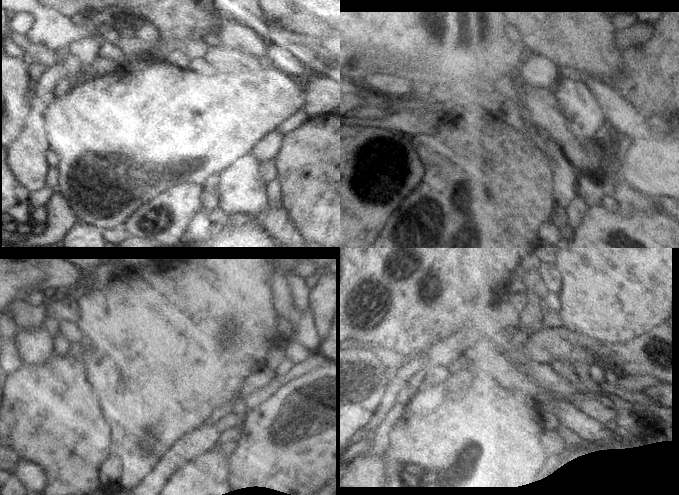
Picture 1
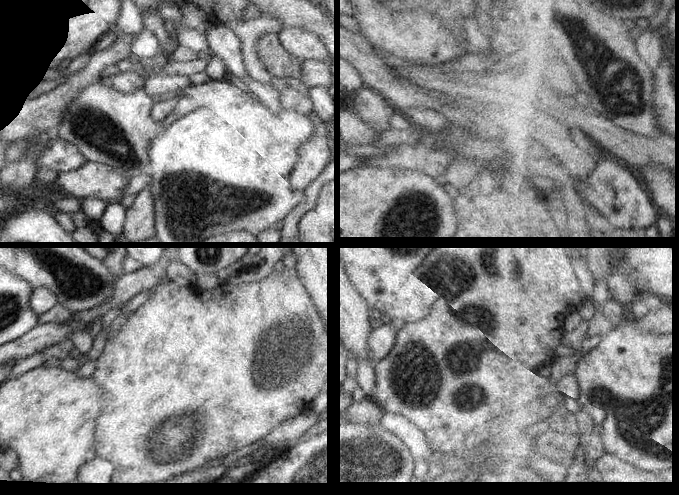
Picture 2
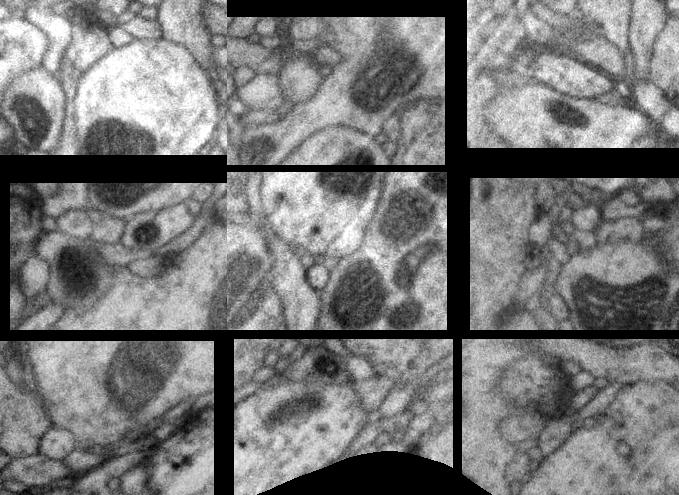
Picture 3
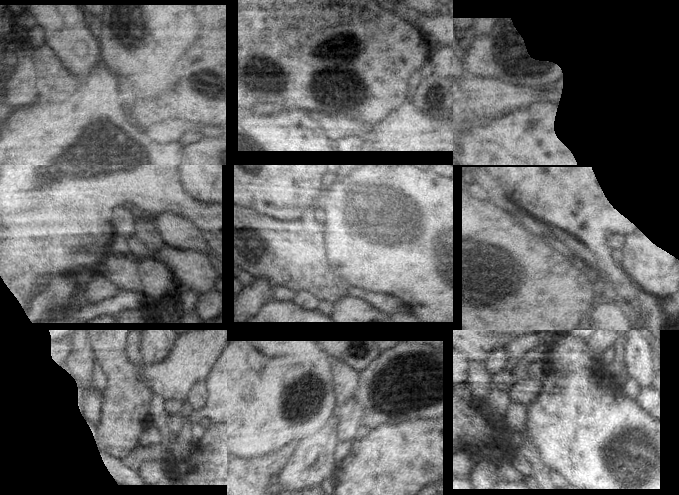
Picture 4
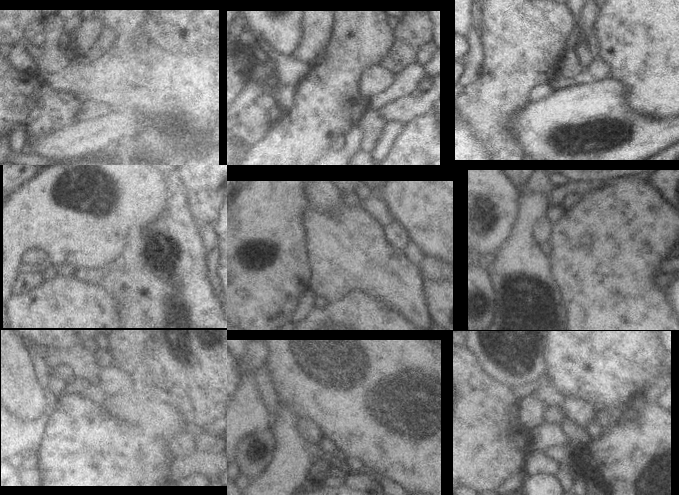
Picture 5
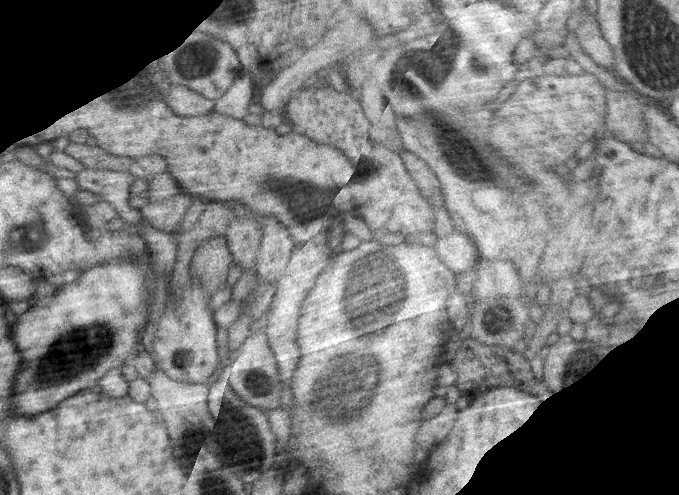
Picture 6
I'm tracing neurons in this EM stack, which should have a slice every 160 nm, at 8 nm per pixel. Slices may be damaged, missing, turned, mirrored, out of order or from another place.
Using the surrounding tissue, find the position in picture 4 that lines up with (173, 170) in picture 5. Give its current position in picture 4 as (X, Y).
(147, 118)

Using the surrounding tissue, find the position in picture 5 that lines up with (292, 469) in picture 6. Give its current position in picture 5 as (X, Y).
(490, 409)

